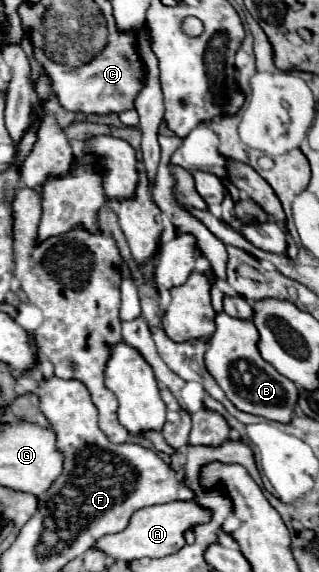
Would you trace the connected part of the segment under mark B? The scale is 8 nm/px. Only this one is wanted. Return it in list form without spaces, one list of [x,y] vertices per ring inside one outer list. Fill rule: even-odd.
[[[220,312],[216,318],[216,332],[208,340],[208,350],[204,356],[206,368],[238,410],[262,416],[266,420],[290,422],[298,404],[298,388],[292,380],[282,376],[272,364],[262,358],[258,342],[260,334],[254,322],[238,320],[228,316],[226,312]]]

